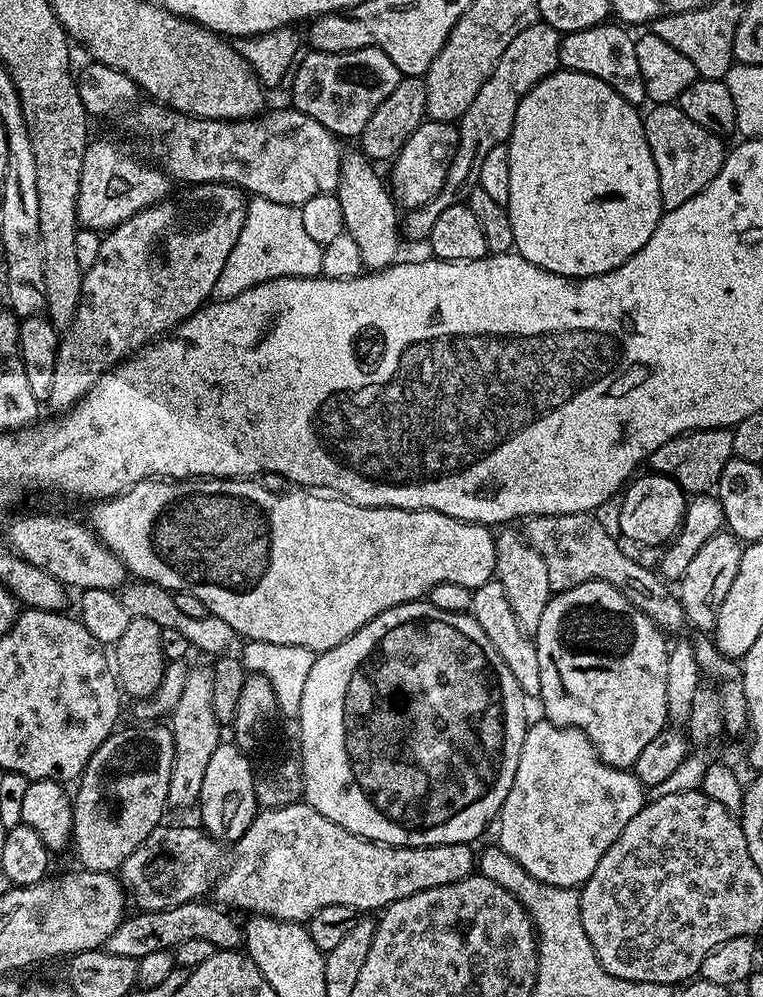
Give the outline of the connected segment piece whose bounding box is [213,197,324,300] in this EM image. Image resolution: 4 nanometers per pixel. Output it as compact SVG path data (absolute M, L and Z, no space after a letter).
M253 197L248 203L242 233L222 266L213 295L217 299L228 300L274 278L321 275L323 252L323 245L314 241L303 227L299 207Z

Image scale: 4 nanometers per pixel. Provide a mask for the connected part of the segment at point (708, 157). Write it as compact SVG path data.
M657 104L643 113L646 138L650 142L650 154L654 154L654 162L658 166L658 186L662 194L665 209L682 206L682 202L690 202L694 194L706 190L710 182L722 170L726 155L725 141L710 130L698 126L698 122L686 118L682 110L675 104Z

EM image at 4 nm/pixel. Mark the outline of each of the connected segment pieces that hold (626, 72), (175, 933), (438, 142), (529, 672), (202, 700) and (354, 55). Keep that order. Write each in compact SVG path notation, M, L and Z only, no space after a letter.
M605 22L590 26L586 30L563 33L560 42L560 68L569 72L590 74L602 78L606 86L618 90L626 102L637 106L648 100L646 82L642 82L642 69L638 66L638 50L633 33L616 22Z
M203 899L191 900L182 906L174 906L170 910L157 912L142 912L139 910L125 915L124 920L110 934L106 950L110 954L122 954L126 958L140 961L146 954L154 954L165 950L175 950L182 942L201 940L210 942L218 950L236 950L244 943L244 933L241 925L236 924L235 915L229 914L223 907L215 903L206 903Z
M428 118L418 126L418 130L414 130L414 134L410 134L406 146L402 146L402 150L390 164L390 191L401 209L420 208L442 190L448 177L450 162L454 158L454 150L458 146L459 133L460 129L455 123Z
M493 578L487 580L482 586L472 589L470 614L478 622L478 626L482 626L486 638L490 638L490 643L494 645L494 650L498 650L502 662L506 662L510 674L514 674L514 679L524 691L525 697L539 697L542 690L542 673L538 667L536 642L529 633L522 630L522 626L518 626L518 618L514 618L514 610L510 610L510 598L506 598L506 590L500 580Z
M211 667L191 669L186 688L170 713L170 727L174 738L174 766L170 770L168 808L188 808L191 804L193 807L202 794L202 778L206 775L210 754L222 743L222 725L217 722L212 705Z
M363 48L353 52L312 50L309 53L308 57L305 55L295 65L290 80L291 107L314 118L314 122L322 122L322 126L333 137L359 138L362 130L366 130L366 122L370 122L376 107L387 96L394 94L394 86L398 86L402 78L398 66L394 66L394 62L390 62L390 58L377 48Z

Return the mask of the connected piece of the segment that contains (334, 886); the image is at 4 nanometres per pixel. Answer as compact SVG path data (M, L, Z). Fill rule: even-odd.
M307 802L257 811L246 834L235 841L234 848L236 853L233 856L231 853L220 879L214 885L215 903L228 910L241 908L244 914L297 922L307 922L326 906L383 910L402 898L410 898L410 894L418 894L434 886L446 886L450 882L462 882L467 876L473 875L478 864L477 853L472 853L472 844L439 844L417 848L376 844L358 834L350 834L350 830L338 826L338 822L330 822L330 818L318 814L318 810L314 810Z

